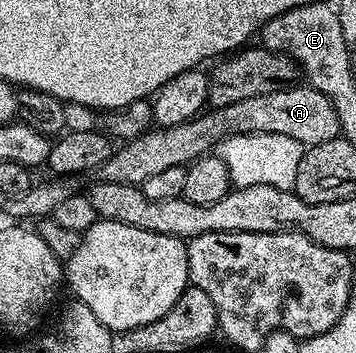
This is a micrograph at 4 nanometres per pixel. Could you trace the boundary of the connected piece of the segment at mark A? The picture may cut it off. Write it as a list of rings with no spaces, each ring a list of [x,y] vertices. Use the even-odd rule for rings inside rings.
[[[291,85],[278,91],[264,93],[260,97],[248,97],[227,107],[216,107],[171,127],[154,127],[135,139],[127,139],[102,165],[93,171],[97,182],[116,181],[141,185],[147,177],[164,169],[186,167],[207,153],[213,152],[229,135],[252,133],[280,133],[292,137],[303,148],[315,147],[324,141],[332,141],[340,135],[340,117],[332,101],[324,93],[309,85]]]

